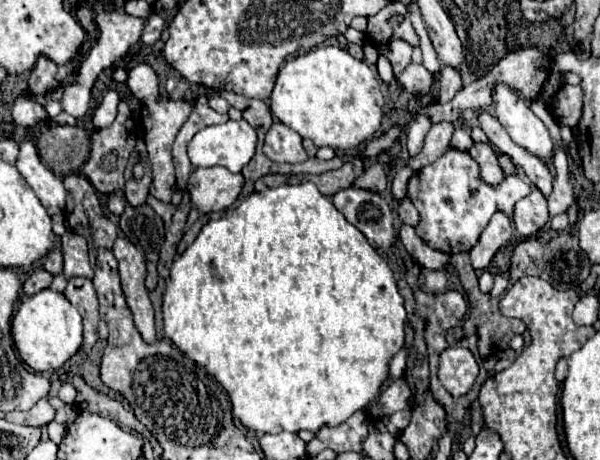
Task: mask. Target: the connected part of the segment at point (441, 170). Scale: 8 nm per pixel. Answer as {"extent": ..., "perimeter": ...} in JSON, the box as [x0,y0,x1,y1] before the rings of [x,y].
{"extent":[409,149,531,255],"perimeter":[[[449,149],[437,161],[417,171],[415,177],[411,177],[409,181],[409,199],[413,201],[413,205],[421,215],[417,235],[429,247],[449,255],[471,251],[471,247],[477,243],[479,235],[487,227],[493,213],[499,209],[511,215],[515,203],[527,197],[529,193],[531,185],[527,185],[517,175],[505,177],[497,187],[485,185],[479,179],[477,163],[469,157],[469,153],[461,153],[457,149]]]}

